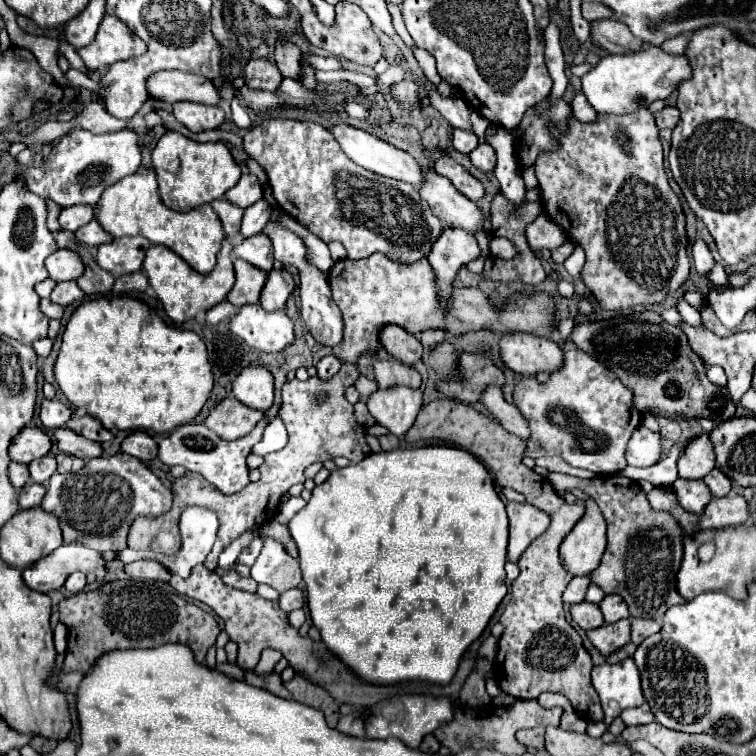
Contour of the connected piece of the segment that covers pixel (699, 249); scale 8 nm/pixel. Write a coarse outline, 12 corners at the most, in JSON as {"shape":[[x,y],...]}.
{"shape":[[696,236],[692,244],[692,260],[700,276],[714,266],[706,242]]}

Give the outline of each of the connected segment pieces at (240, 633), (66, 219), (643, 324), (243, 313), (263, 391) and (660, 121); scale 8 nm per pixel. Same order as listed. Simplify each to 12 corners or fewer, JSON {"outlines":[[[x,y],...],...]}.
{"outlines":[[[196,566],[168,582],[208,604],[254,670],[264,648],[340,704],[370,708],[396,686],[360,680],[322,640],[300,636],[278,600]],[[88,204],[62,208],[60,226],[76,232],[94,218]],[[644,310],[580,322],[638,412],[724,422],[728,390],[684,332]],[[242,306],[230,330],[260,352],[294,342],[286,312]],[[248,366],[232,392],[248,408],[268,410],[274,378],[264,366]],[[666,106],[654,114],[658,128],[674,128],[680,112],[674,106]]]}

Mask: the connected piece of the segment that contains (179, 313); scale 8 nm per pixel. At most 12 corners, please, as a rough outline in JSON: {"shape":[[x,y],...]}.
{"shape":[[232,244],[214,270],[192,270],[166,246],[150,246],[142,268],[166,314],[186,322],[234,286]]}

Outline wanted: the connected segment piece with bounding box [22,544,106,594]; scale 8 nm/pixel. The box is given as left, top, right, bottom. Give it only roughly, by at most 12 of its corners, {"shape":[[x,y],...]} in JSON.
{"shape":[[62,544],[26,568],[28,588],[60,590],[76,570],[106,574],[102,554]]}

